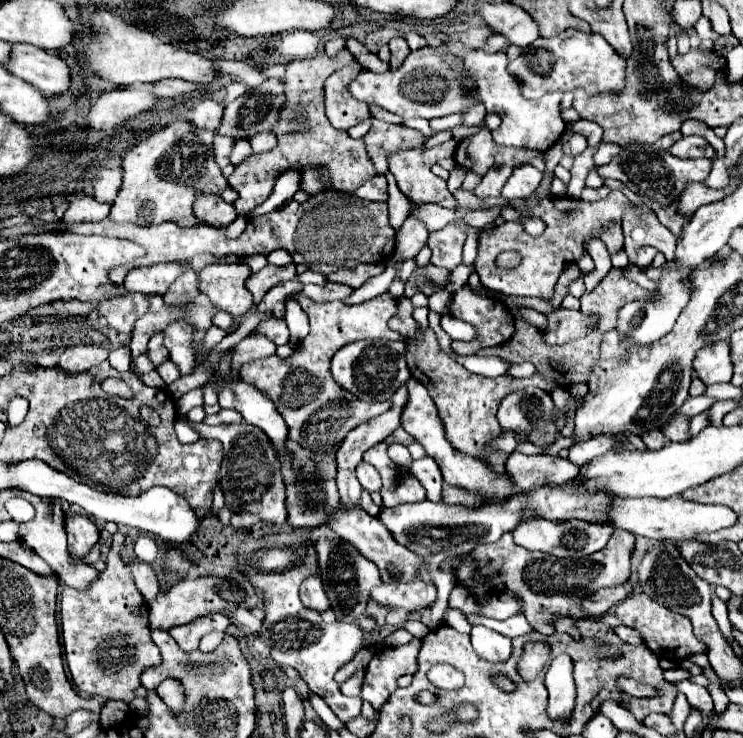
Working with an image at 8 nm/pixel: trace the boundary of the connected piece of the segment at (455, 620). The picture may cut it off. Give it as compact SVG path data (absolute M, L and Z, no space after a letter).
M448 608L448 612L446 612L446 624L452 626L454 630L462 632L462 634L470 634L470 630L472 630L472 626L464 618L464 614L460 610L454 610L454 608Z

